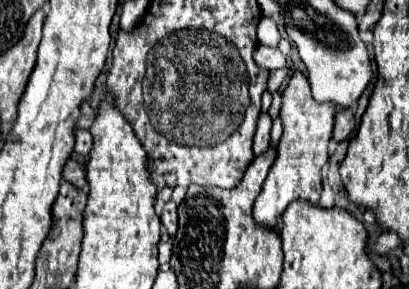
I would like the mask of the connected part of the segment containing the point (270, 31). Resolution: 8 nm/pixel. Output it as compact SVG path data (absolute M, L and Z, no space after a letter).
M263 17L263 19L259 21L257 37L259 37L259 43L263 43L263 45L271 45L271 47L277 47L277 43L279 43L279 39L281 39L275 21L269 19L269 17Z

